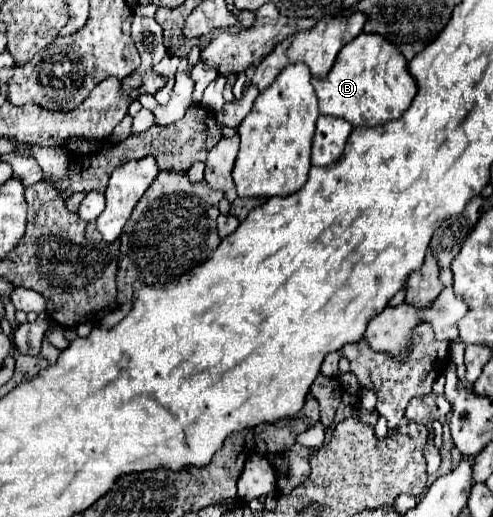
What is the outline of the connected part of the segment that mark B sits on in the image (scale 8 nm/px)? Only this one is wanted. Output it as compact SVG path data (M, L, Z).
M360 33L354 41L344 45L330 73L324 79L312 77L312 85L320 101L320 115L342 117L354 127L378 127L400 119L418 91L416 81L408 73L404 55L384 37L370 33Z

